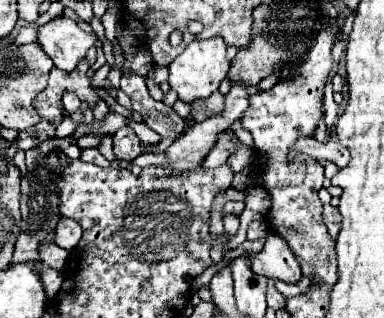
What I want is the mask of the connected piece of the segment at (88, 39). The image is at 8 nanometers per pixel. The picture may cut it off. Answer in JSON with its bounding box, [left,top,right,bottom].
[39,17,99,71]

